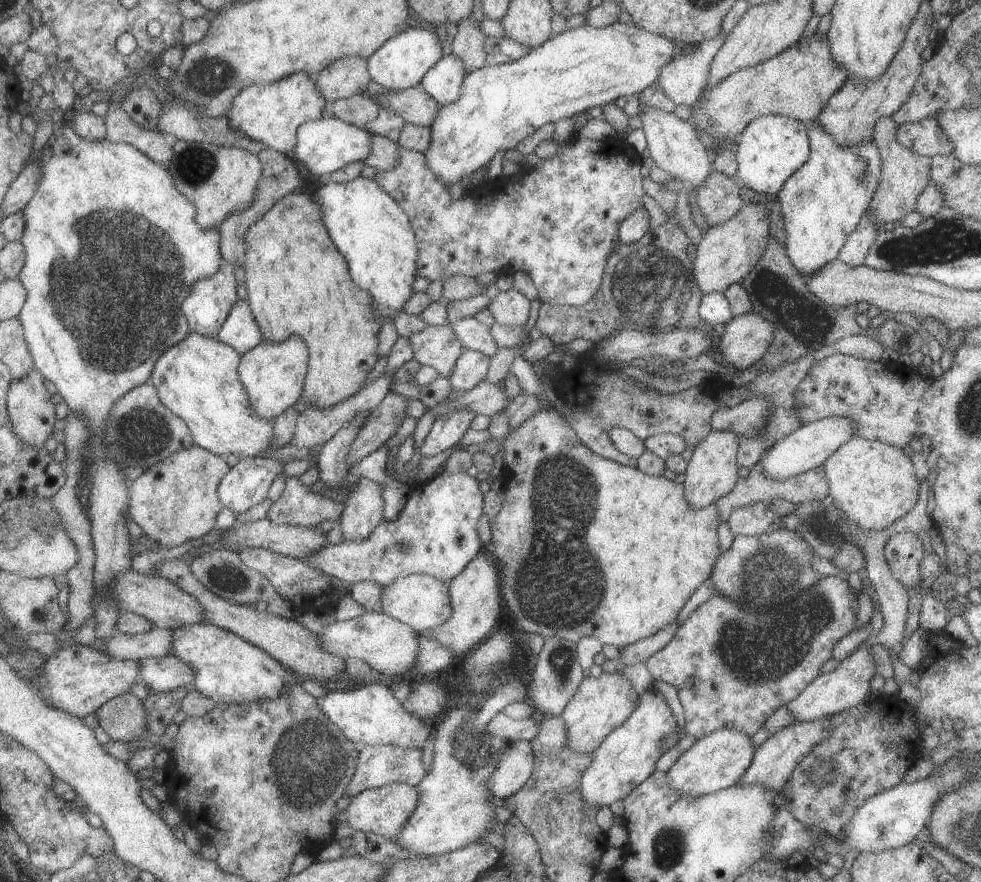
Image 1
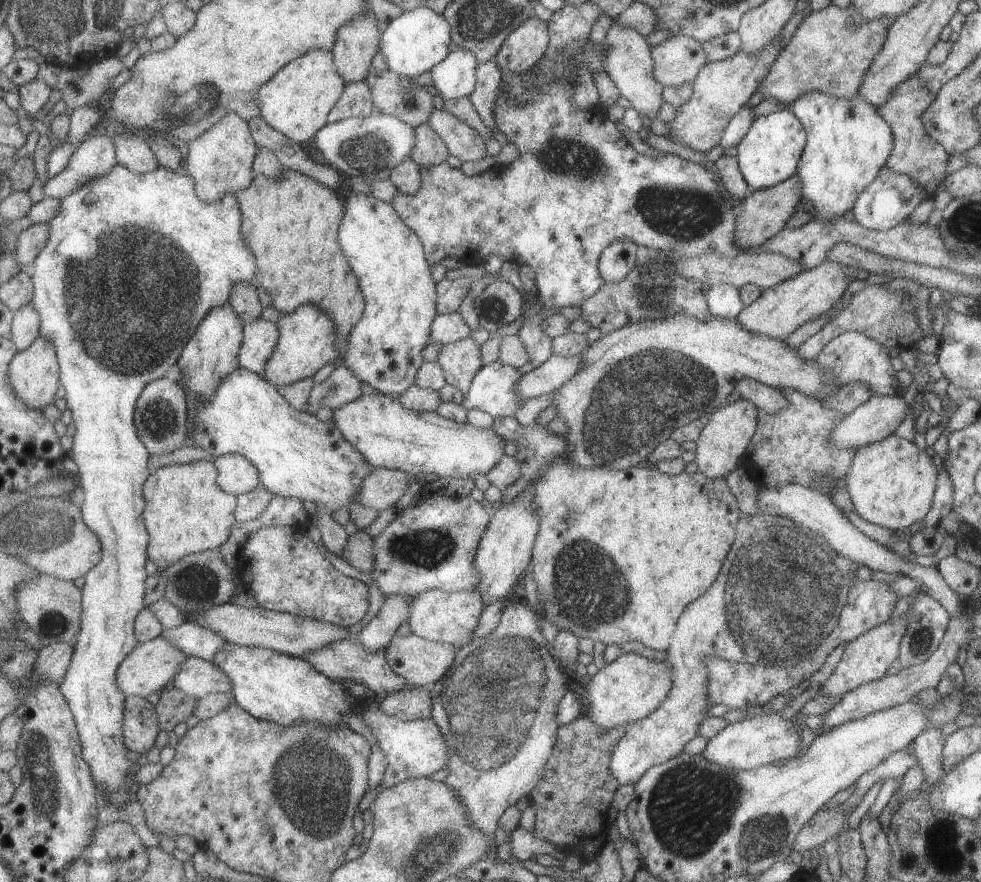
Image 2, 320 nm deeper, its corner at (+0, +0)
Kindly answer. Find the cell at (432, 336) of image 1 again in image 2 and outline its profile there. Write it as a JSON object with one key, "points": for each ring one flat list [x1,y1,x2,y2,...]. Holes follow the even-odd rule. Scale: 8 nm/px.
{"points":[[468,337,458,342,444,344,438,361,444,370,446,383,466,394,472,378,484,367,480,356,480,345]]}

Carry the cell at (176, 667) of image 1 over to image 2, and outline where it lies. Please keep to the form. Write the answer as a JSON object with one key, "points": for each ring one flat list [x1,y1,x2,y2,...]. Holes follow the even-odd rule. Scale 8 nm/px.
{"points":[[189,657,172,680,174,687,196,699,208,694,231,694,232,684,220,668,202,658]]}

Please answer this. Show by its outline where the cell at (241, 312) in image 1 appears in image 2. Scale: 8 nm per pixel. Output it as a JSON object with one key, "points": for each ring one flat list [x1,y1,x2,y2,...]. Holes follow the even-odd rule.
{"points":[[261,317,245,324,243,334,239,366,264,377,266,362,278,344,279,327]]}

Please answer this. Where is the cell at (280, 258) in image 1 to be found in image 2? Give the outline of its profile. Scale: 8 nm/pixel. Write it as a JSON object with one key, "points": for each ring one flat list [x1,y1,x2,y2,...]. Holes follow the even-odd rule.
{"points":[[286,169,280,178,255,176,248,188,234,196,242,212,242,237,258,264,255,282,268,292,280,316,296,312,306,302,328,312,336,322,336,348,342,358,348,352,348,334,366,308,358,280,338,244,344,202,324,184]]}

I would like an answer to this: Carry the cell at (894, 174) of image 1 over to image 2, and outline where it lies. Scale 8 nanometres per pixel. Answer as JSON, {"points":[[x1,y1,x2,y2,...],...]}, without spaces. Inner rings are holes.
{"points":[[916,75,898,84,892,96,877,108,878,114,890,124,894,138,894,149,886,162,886,168,890,168,896,174,908,174,916,184,920,184,926,190,926,199,942,189,949,158,948,152,936,140,932,140,922,124,922,114,932,105,934,98]]}

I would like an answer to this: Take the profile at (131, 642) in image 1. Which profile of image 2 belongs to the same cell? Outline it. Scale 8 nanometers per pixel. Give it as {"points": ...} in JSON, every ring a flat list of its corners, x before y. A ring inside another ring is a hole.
{"points":[[191,620,174,628,164,628,161,637,168,640,168,644,180,648,186,656,202,658,207,662,212,662,214,654,227,644,216,632]]}

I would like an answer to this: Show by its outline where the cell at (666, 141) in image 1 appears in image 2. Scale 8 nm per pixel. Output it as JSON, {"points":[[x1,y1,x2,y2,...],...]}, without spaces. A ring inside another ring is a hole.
{"points":[[615,21,606,34,605,42,608,44,604,71,612,78,621,96,630,101,631,106,643,117,653,120,658,117,663,100,663,85,654,77,654,60,652,59,650,44,632,28,620,26]]}

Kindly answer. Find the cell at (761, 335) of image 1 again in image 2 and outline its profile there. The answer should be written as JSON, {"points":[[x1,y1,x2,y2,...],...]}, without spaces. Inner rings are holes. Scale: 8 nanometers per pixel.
{"points":[[824,260,812,270,806,269,806,272,800,272,786,282,764,289,753,304,742,308,736,320,750,332,784,341,808,321,826,315,839,302,848,286,861,276,862,273,855,268]]}

